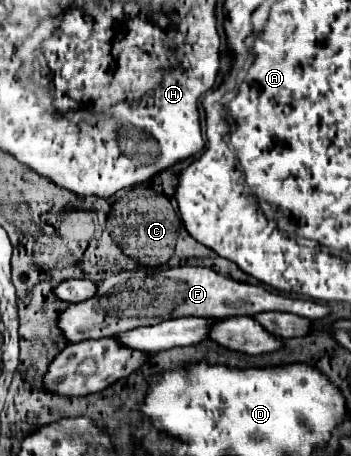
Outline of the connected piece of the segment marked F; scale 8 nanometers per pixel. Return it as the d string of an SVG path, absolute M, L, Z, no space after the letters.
M180 266L162 272L116 272L104 280L96 282L96 294L84 302L68 304L66 310L58 314L58 330L66 344L78 344L84 340L108 338L118 332L134 330L138 326L152 326L166 318L180 316L202 316L202 318L224 318L230 314L254 316L258 312L292 312L304 318L324 318L330 314L328 306L320 306L306 298L290 298L280 292L264 290L262 286L252 286L226 278L210 268L202 266Z

